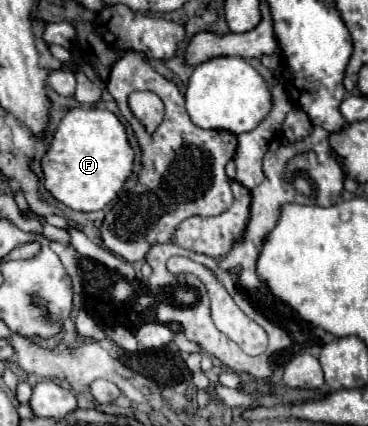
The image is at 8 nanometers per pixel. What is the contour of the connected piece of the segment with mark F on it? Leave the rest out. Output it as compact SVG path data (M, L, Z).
M72 108L56 128L52 144L42 158L44 186L72 210L94 212L106 208L132 176L134 150L118 116L102 108Z

